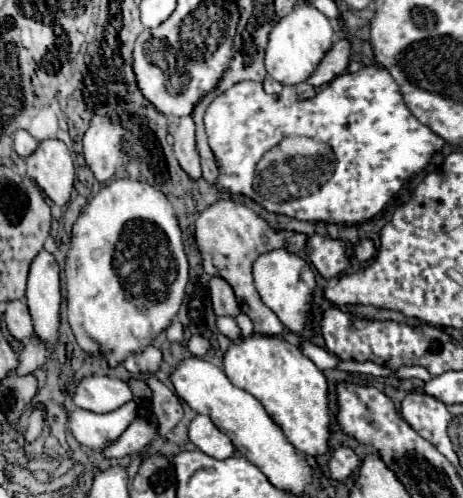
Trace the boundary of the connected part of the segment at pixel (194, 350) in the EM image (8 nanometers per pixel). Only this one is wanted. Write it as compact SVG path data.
M193 336L189 342L187 342L189 350L193 356L203 356L207 352L207 340L201 338L201 336Z

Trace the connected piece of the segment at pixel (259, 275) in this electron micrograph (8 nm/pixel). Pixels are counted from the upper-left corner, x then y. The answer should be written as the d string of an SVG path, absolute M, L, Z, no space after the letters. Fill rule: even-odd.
M273 250L273 252L261 254L255 260L253 278L255 278L255 286L257 286L257 292L263 300L263 304L277 314L281 324L295 334L303 332L307 326L309 310L313 308L313 294L317 288L311 266L295 254L289 254L285 250Z

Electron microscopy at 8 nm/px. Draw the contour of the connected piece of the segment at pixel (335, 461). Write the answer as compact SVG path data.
M337 448L329 460L329 472L339 482L351 476L351 472L357 470L357 466L359 466L359 458L349 448Z

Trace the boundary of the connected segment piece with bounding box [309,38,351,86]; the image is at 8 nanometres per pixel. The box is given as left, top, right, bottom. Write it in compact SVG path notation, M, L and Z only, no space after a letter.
M341 38L325 54L317 72L309 78L309 84L311 86L321 86L321 84L331 82L335 76L341 76L349 66L349 58L351 58L351 42L347 38Z

